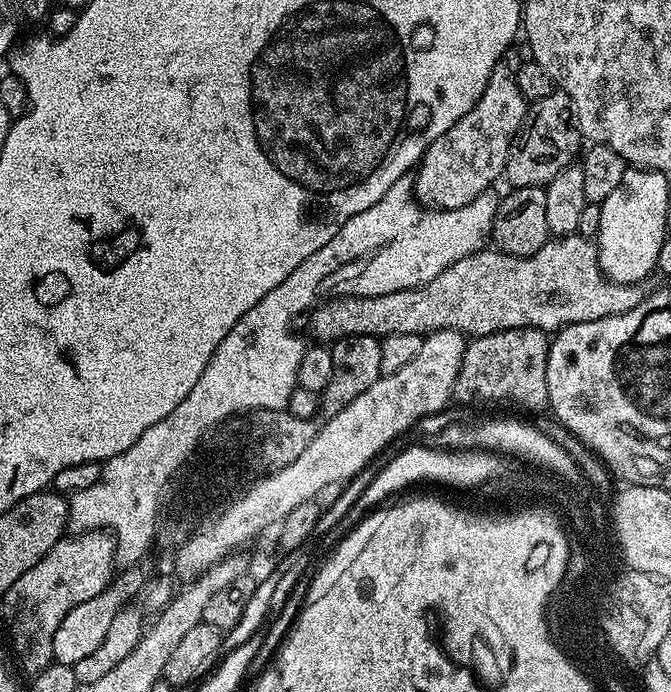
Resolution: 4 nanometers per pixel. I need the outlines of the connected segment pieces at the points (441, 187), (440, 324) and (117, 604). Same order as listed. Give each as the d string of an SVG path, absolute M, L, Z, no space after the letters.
M497 64L478 102L425 150L416 165L414 195L425 208L461 208L474 202L478 194L489 191L492 183L503 177L512 139L518 134L529 105L522 98L522 90L518 90L515 71L506 65Z
M579 234L571 236L562 236L559 238L550 238L542 246L542 250L538 250L529 256L511 256L505 252L497 250L495 247L488 246L479 252L472 252L469 256L463 256L458 262L454 262L446 270L442 270L442 274L438 274L438 278L434 278L428 284L423 284L420 288L411 288L410 290L398 290L390 294L378 294L377 296L337 296L329 298L316 305L307 313L308 320L307 335L313 336L316 342L335 342L337 340L345 340L348 336L374 336L383 338L390 334L418 334L424 336L430 332L438 330L454 330L455 332L463 332L465 337L475 338L477 336L489 336L495 332L505 332L511 328L540 328L546 333L552 334L557 330L565 328L568 324L577 324L578 322L590 322L591 320L601 320L607 316L617 316L618 314L626 314L630 310L634 310L634 306L638 306L640 301L644 299L646 292L640 284L615 284L603 270L598 262L598 254L596 253L595 243L589 237Z
M132 566L115 577L112 583L102 590L96 598L90 598L87 602L78 602L74 610L70 610L58 622L58 630L54 630L54 642L52 643L52 659L57 664L65 664L75 668L86 658L90 658L96 651L104 647L106 634L110 634L110 626L114 626L114 618L125 607L128 599L130 601L137 595L140 587L146 579L143 567Z

